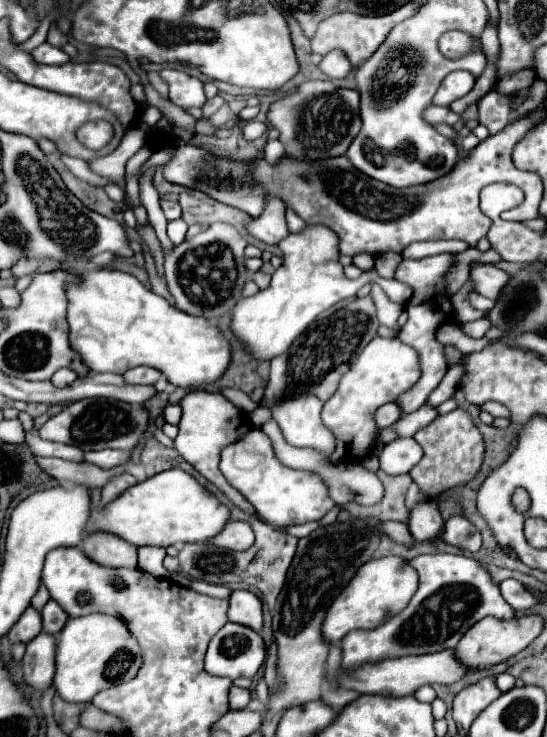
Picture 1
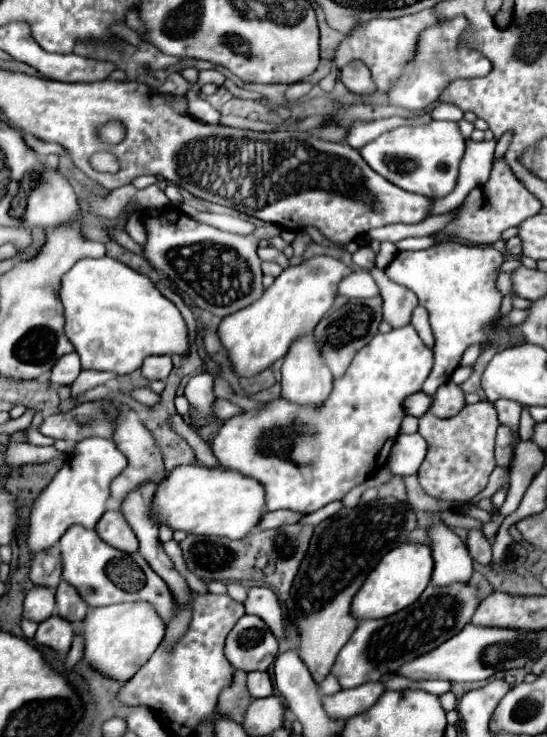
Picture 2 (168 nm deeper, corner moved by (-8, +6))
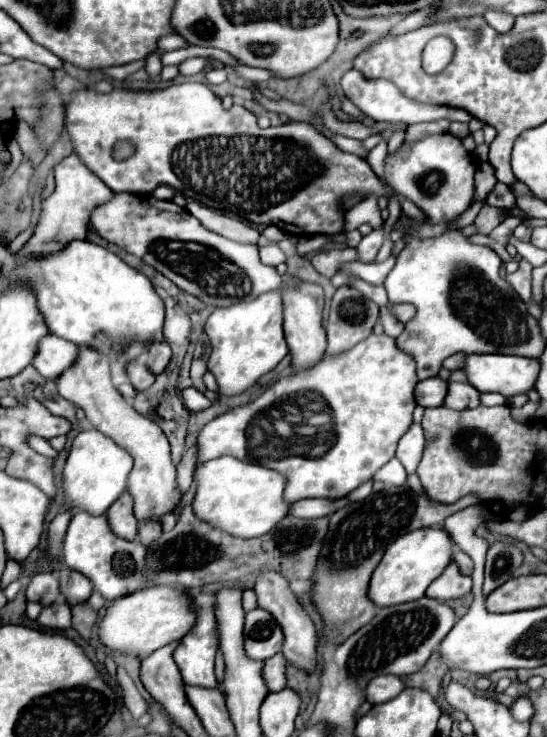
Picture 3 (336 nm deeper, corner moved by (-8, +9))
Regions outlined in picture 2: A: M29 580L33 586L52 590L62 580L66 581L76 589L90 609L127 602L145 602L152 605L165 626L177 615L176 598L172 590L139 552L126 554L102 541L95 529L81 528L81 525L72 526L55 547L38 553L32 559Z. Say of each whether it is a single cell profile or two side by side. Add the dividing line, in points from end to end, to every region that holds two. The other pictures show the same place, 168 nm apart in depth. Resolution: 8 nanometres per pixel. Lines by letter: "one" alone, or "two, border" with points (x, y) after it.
A: two, border (58, 544), (61, 563), (60, 577), (62, 579)

